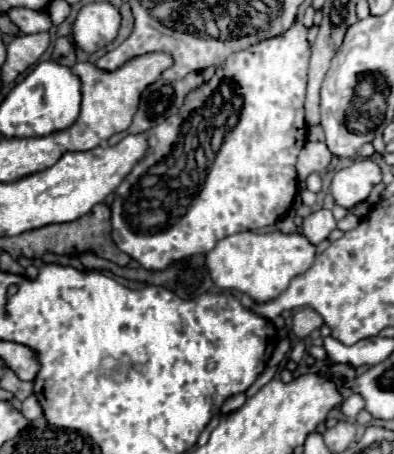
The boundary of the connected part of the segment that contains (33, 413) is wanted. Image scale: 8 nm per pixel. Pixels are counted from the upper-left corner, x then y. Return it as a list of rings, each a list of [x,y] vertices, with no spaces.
[[[29,396],[27,400],[23,400],[23,406],[21,406],[21,414],[27,418],[27,420],[35,420],[43,414],[43,410],[39,408],[39,402],[35,400],[35,396]]]

